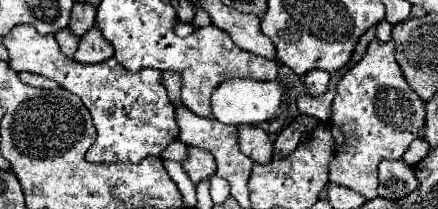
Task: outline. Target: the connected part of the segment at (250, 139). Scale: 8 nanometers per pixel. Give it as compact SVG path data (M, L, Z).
M250 125L238 127L238 147L244 155L248 155L252 161L262 165L272 159L272 151L274 151L266 131L260 127L250 127Z

